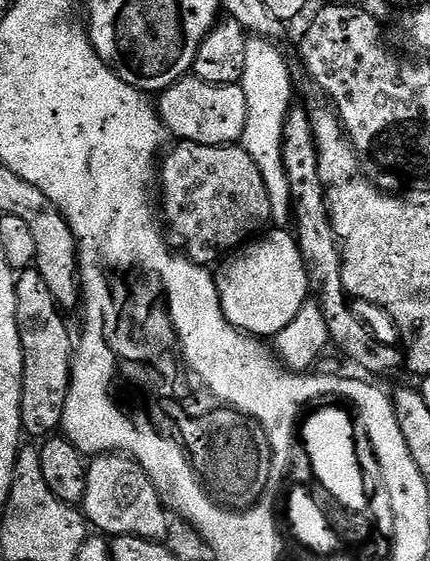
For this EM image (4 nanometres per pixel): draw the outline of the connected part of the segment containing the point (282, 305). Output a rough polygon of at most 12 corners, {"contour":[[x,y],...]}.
{"contour":[[272,229],[214,274],[226,320],[275,336],[310,298],[300,245]]}

